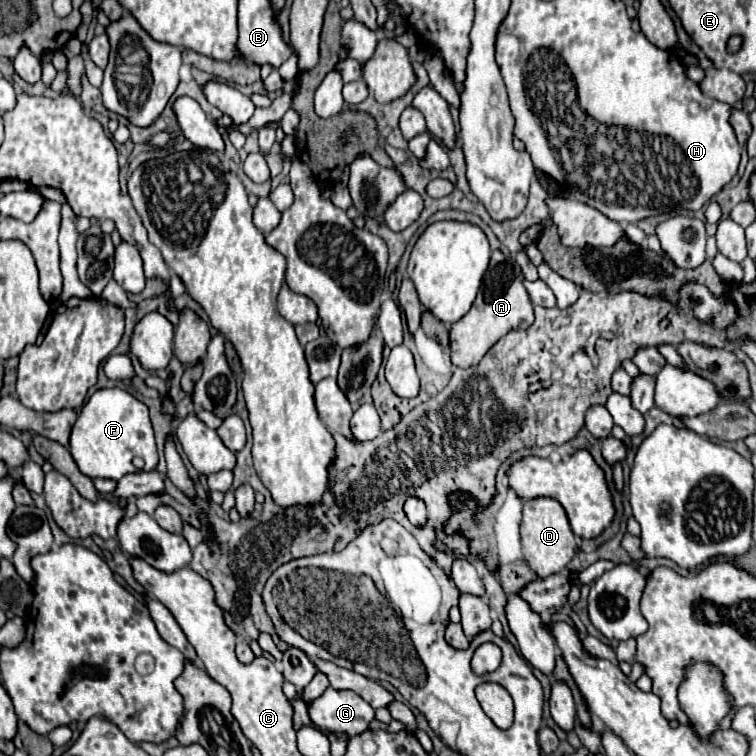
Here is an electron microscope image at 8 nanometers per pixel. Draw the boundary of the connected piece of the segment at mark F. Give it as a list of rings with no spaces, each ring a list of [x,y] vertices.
[[[120,388],[96,390],[80,410],[78,420],[72,428],[70,452],[80,472],[90,478],[120,480],[126,474],[138,472],[138,468],[132,464],[136,456],[140,456],[146,462],[144,470],[154,470],[158,466],[158,452],[152,424],[148,418],[148,408],[126,390]]]

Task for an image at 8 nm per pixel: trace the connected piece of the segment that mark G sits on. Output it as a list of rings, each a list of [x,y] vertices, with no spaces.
[[[326,688],[320,698],[308,706],[310,720],[328,732],[358,736],[374,720],[374,708],[356,692]]]

